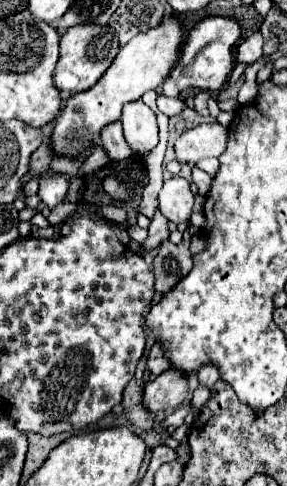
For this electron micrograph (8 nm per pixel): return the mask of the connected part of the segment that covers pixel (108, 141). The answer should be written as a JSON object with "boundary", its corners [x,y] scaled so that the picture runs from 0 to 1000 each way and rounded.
{"boundary":[[[418,249],[362,261],[355,274],[348,274],[348,282],[355,282],[355,294],[376,307],[376,319],[383,319],[390,331],[432,331],[432,327],[453,323],[460,307],[446,302],[446,294],[439,294],[439,286],[425,278]]]}

